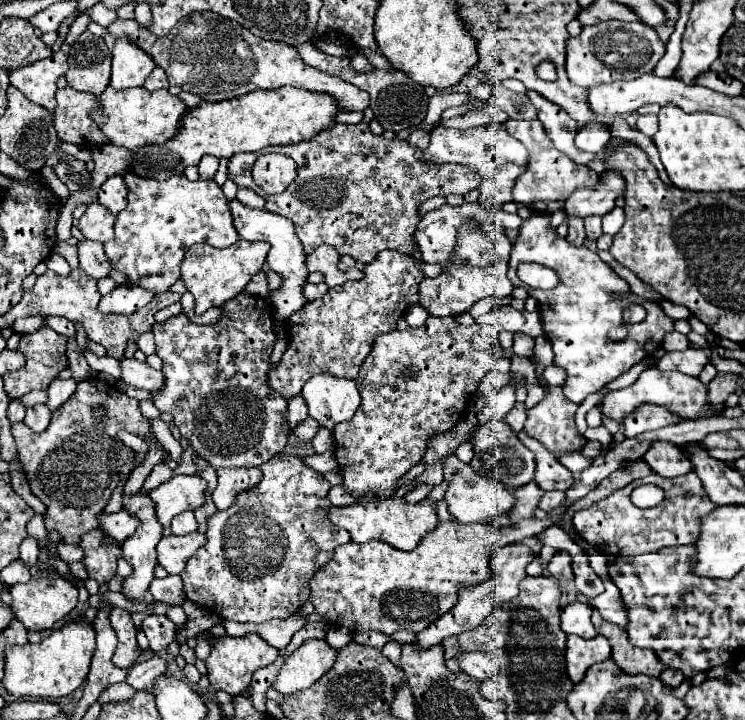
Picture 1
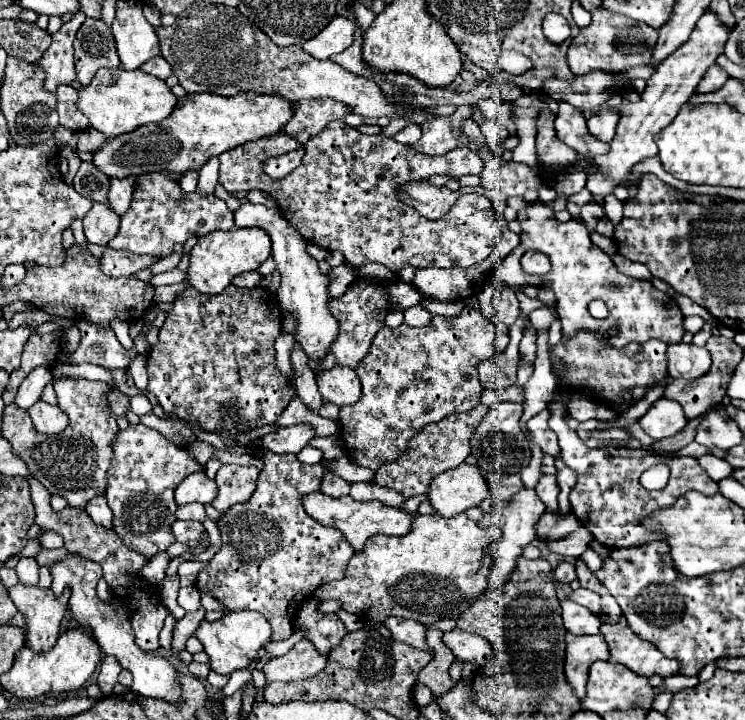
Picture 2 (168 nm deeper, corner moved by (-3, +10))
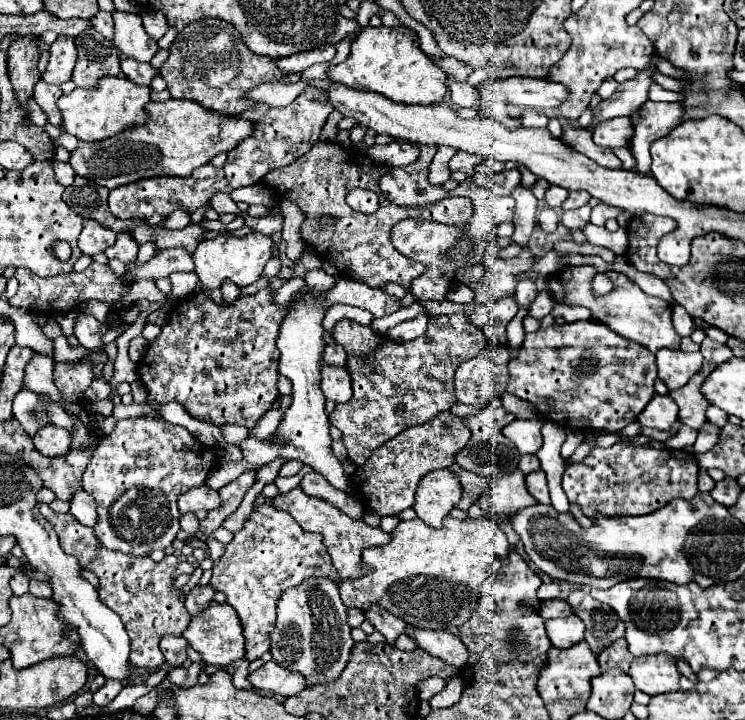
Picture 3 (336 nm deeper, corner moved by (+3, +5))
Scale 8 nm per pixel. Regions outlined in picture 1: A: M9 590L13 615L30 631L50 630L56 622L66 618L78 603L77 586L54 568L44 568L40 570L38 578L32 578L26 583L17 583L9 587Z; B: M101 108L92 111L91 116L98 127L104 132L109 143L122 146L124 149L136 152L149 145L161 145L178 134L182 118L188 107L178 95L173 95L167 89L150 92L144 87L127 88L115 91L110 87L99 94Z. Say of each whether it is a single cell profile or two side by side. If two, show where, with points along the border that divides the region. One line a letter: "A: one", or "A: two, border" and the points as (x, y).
A: one
B: one

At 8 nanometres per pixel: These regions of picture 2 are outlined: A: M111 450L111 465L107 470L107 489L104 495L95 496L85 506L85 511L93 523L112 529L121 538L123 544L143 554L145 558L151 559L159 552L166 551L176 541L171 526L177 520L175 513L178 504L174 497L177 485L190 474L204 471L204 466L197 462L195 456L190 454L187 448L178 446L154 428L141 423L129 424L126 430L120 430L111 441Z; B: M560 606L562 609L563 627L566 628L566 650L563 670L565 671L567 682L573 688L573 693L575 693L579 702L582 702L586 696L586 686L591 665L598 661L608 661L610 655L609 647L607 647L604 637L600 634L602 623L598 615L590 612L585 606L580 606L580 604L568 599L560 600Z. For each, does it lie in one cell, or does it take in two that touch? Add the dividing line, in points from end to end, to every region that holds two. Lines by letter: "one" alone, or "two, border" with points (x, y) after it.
A: two, border (104, 495), (106, 504), (112, 512), (112, 528)
B: two, border (566, 633), (570, 632), (577, 635), (599, 634)

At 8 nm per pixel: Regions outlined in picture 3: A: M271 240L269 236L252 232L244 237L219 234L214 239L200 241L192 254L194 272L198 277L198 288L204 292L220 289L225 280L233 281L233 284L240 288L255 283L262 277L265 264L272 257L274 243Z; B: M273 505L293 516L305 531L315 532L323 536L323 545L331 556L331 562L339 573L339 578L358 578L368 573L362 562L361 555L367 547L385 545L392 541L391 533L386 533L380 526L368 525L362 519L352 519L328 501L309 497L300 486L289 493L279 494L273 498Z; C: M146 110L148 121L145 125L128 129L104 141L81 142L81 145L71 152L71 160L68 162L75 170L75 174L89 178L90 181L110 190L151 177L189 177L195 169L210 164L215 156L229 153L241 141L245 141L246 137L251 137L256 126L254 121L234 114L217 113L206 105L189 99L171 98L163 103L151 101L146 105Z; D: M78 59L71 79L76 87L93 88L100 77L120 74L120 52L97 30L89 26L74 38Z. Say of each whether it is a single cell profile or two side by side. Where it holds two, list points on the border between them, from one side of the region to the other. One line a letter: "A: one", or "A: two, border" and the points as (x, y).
A: one
B: one
C: one
D: one

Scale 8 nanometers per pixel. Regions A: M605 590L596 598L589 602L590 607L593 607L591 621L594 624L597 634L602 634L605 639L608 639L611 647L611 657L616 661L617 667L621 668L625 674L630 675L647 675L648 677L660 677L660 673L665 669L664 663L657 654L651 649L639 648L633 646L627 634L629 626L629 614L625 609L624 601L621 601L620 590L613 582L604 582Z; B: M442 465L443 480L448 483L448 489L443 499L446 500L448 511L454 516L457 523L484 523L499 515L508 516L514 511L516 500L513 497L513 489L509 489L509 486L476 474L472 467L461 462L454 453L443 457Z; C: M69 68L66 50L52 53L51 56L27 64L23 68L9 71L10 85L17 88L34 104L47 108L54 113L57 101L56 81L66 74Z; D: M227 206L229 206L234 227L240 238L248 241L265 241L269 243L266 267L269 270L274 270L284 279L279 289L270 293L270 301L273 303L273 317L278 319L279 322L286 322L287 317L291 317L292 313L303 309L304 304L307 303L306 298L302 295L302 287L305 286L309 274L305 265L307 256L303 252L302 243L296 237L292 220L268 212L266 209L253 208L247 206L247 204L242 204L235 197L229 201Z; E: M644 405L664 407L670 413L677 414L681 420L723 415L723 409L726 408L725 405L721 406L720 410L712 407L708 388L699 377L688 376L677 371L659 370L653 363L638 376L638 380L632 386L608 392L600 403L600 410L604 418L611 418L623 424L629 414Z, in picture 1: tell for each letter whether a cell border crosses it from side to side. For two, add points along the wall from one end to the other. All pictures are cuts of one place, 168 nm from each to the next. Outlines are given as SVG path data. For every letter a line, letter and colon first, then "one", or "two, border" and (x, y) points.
A: two, border (593, 609), (607, 621), (611, 621), (626, 630)
B: one
C: one
D: one
E: one

